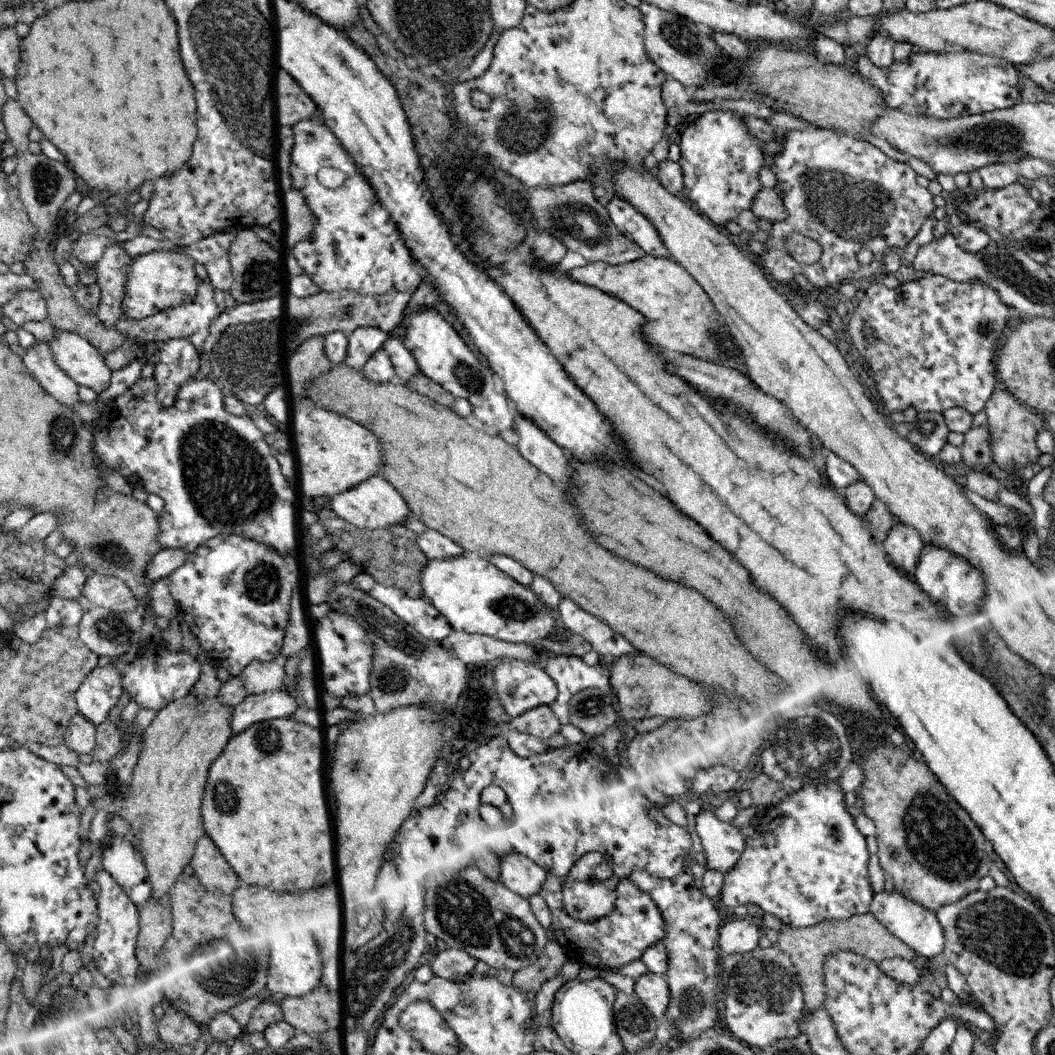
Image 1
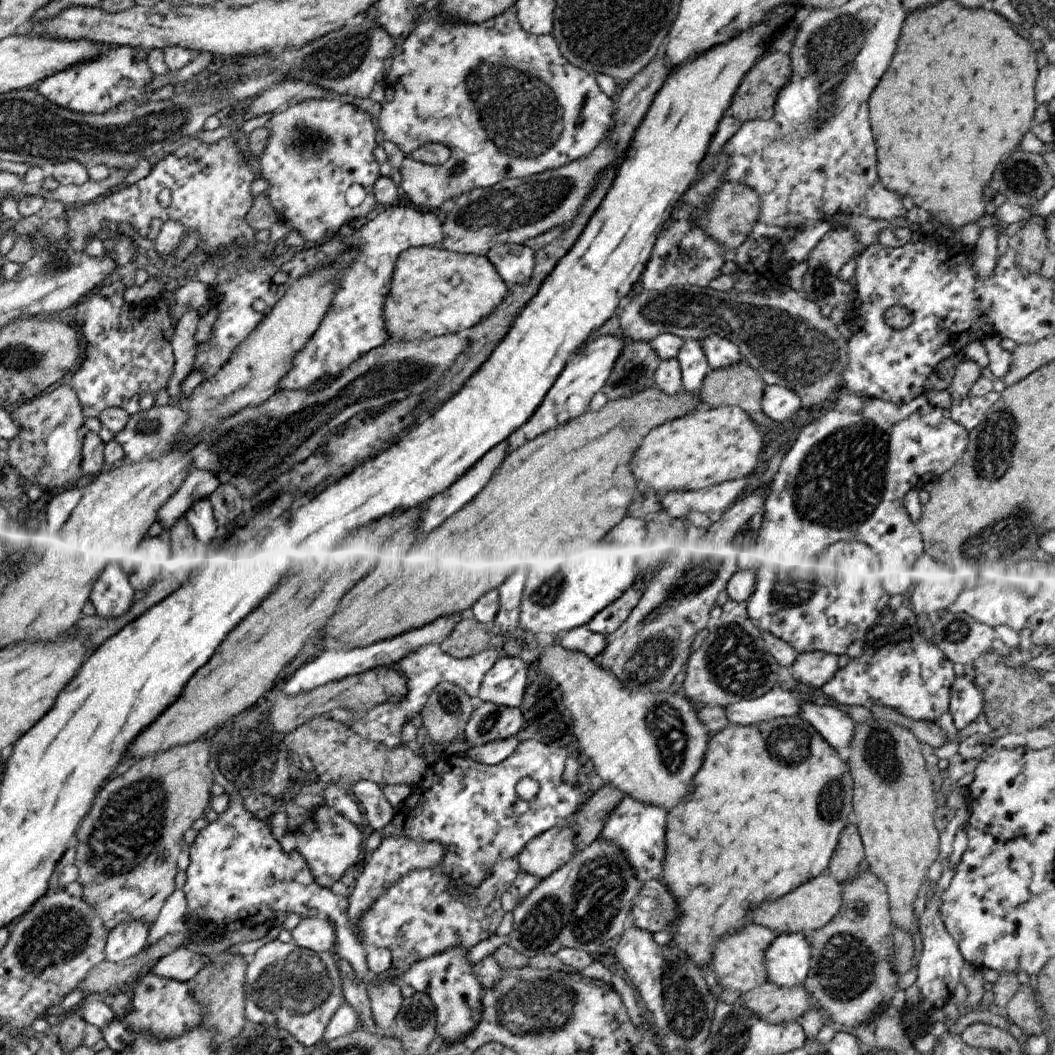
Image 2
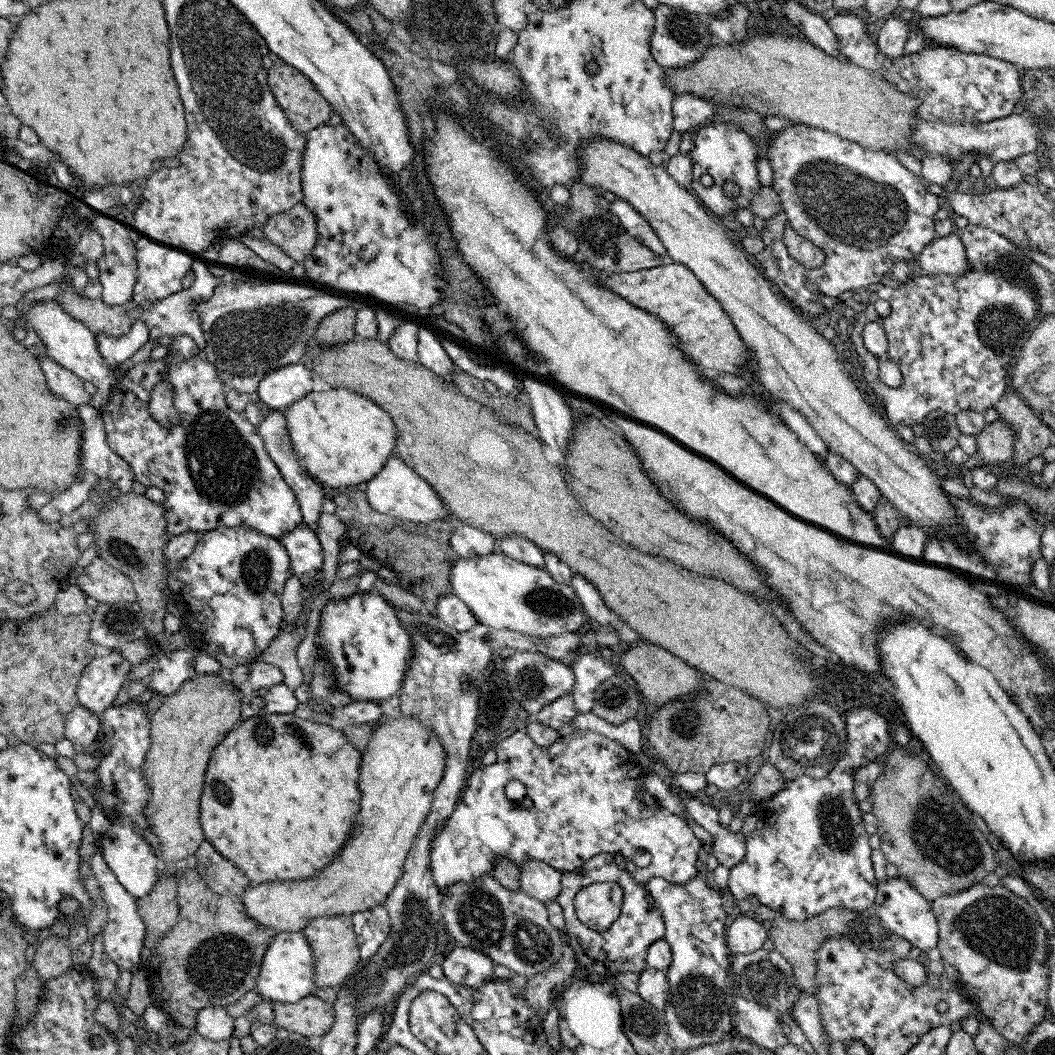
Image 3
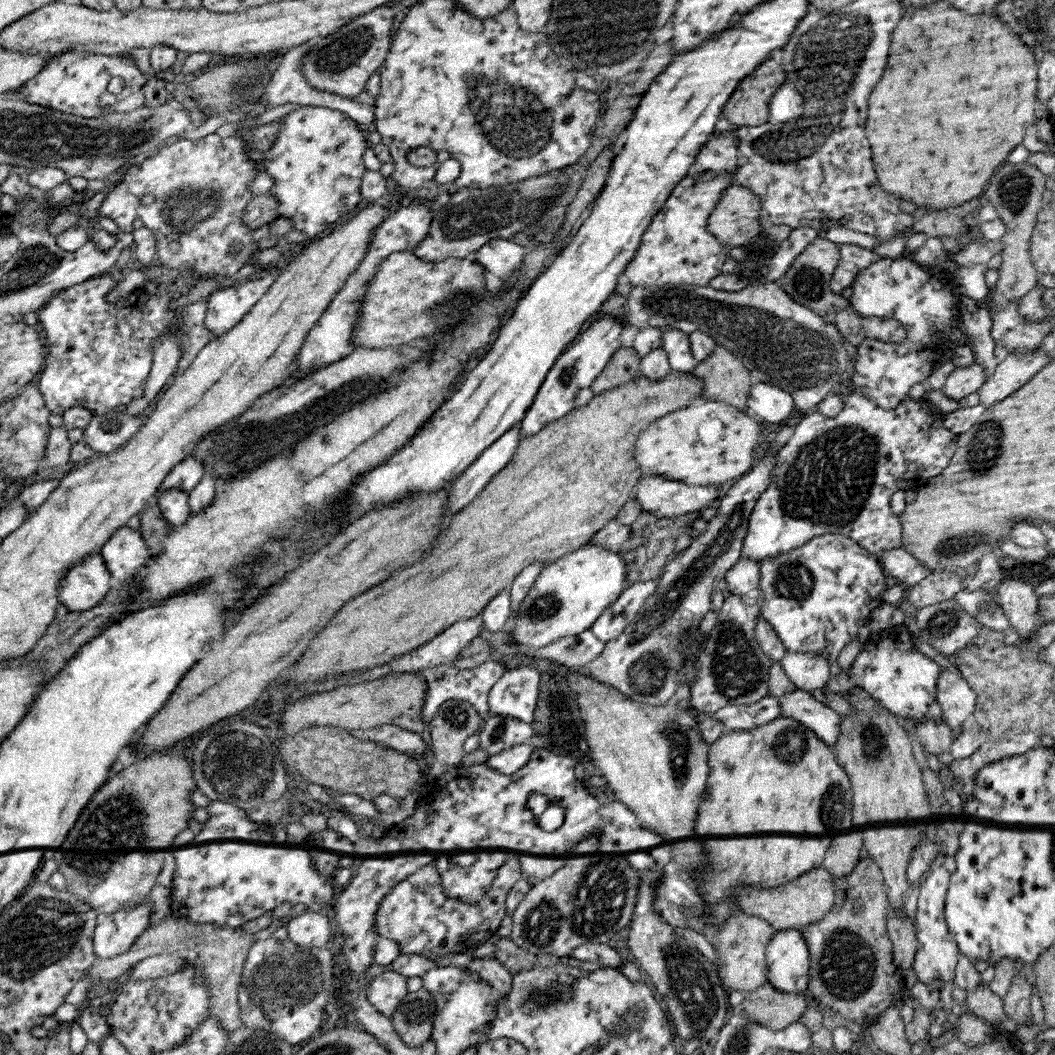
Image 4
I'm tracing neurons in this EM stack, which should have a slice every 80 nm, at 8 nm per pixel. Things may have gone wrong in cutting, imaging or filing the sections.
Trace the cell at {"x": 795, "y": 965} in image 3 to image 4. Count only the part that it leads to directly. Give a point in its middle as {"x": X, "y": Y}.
{"x": 219, "y": 954}

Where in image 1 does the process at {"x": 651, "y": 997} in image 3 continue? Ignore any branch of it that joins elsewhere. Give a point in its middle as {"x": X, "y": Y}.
{"x": 651, "y": 989}

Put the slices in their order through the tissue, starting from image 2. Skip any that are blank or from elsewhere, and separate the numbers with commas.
2, 4, 1, 3

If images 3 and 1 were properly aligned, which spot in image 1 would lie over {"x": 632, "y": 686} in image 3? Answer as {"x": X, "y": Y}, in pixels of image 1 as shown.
{"x": 614, "y": 694}

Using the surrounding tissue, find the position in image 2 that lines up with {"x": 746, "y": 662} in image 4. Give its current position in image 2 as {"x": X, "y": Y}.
{"x": 745, "y": 662}

